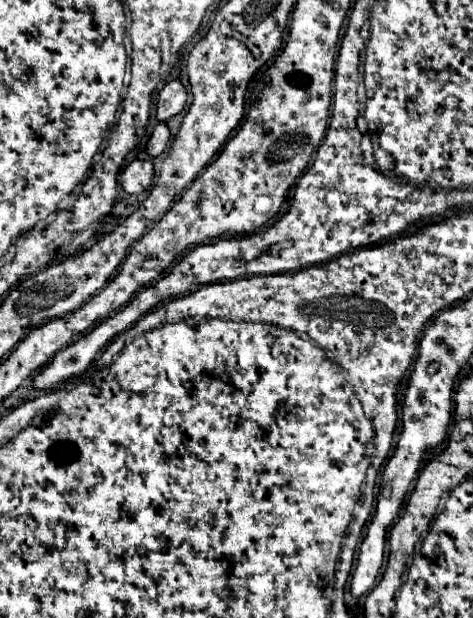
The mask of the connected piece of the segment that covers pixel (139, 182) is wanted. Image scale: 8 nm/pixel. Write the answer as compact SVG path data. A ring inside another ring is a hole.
M135 160L121 172L121 186L127 194L143 194L151 188L155 170L149 160Z

